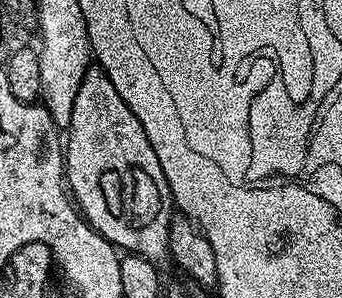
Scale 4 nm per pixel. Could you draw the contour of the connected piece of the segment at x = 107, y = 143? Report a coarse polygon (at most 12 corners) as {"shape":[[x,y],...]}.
{"shape":[[97,65],[64,182],[115,248],[156,265],[176,215],[136,113]]}

